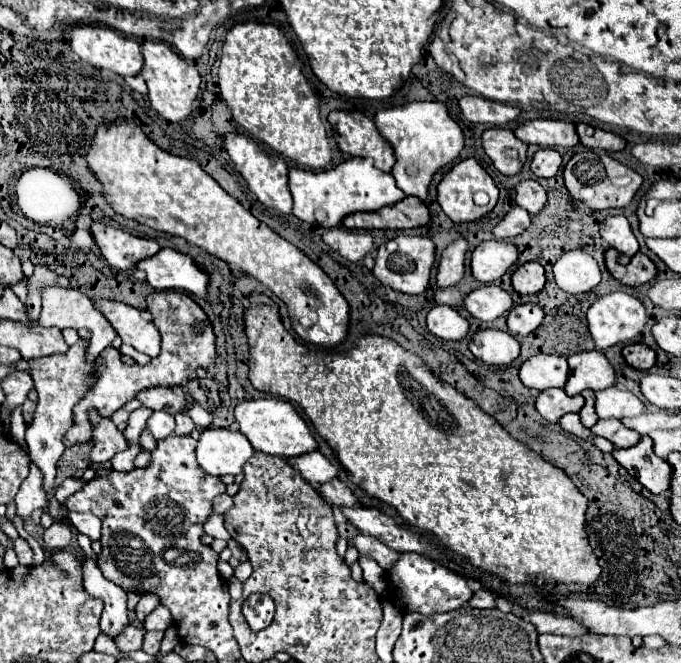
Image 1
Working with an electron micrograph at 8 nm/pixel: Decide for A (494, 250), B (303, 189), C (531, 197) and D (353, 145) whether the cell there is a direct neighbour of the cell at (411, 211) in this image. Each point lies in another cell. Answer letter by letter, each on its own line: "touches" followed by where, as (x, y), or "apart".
A: apart
B: touches (371, 210)
C: apart
D: apart

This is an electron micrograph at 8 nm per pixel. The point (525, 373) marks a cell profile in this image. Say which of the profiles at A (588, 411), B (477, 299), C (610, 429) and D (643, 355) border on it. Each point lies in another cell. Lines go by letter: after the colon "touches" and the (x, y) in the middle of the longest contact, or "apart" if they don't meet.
A: apart
B: apart
C: apart
D: apart

